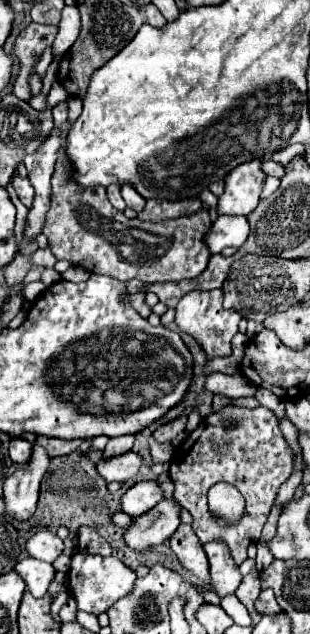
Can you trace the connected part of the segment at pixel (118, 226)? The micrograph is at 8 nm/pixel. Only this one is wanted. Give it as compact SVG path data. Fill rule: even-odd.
M70 98L70 112L66 126L60 130L62 146L58 150L58 162L52 176L52 204L44 224L44 236L50 242L50 250L58 260L68 260L74 266L82 266L94 274L106 274L118 280L136 278L140 282L170 282L184 278L198 278L210 260L206 250L206 230L210 230L210 218L206 210L194 216L164 220L158 224L142 222L138 218L128 220L122 212L114 210L108 202L104 186L92 186L82 190L70 178L70 164L66 162L66 138L70 126L76 122L82 100Z

